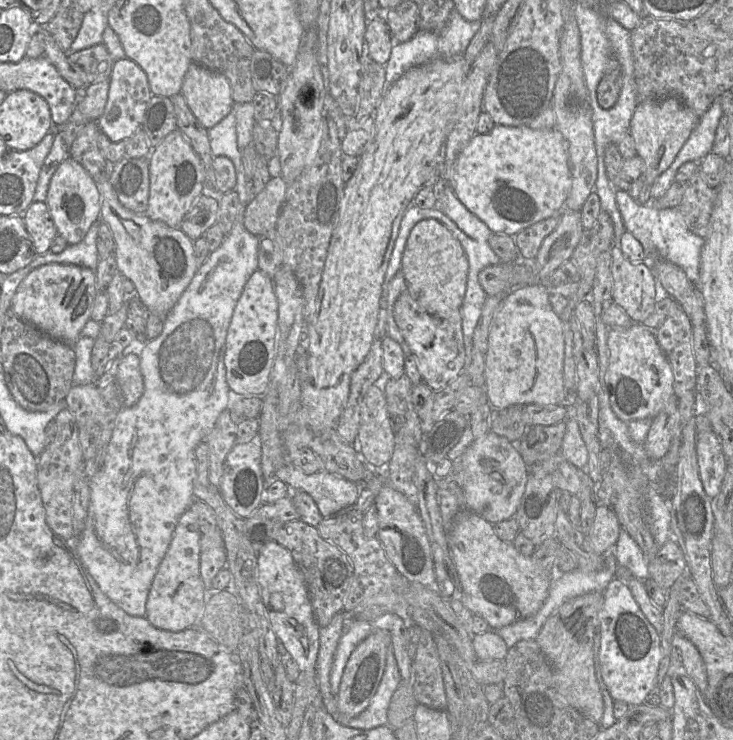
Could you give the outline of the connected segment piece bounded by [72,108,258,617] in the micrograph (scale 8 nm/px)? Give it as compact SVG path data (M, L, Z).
M234 108L219 123L207 130L212 156L227 157L234 165L236 172L235 191L238 194L240 202L239 212L232 230L225 236L221 245L209 254L203 264L199 265L190 283L167 314L161 333L155 339L147 341L143 345L137 345L140 358L140 372L144 382L143 394L134 406L123 408L113 423L112 435L104 464L90 484L90 505L84 530L78 537L75 536L75 542L72 545L76 556L100 590L119 608L134 617L146 617L146 602L153 578L169 548L180 516L190 507L191 502L195 499L193 493L194 478L196 474L195 448L200 442L204 441L206 435L214 427L220 414L229 407L230 402L233 401L233 397L237 395L237 393L233 392L226 383L225 367L223 362L225 339L233 310L243 288L251 274L258 270L258 237L249 233L244 226L244 213L246 206L255 197L255 195L253 193L247 193L246 177L241 160L241 151L238 149L237 145L236 117Z

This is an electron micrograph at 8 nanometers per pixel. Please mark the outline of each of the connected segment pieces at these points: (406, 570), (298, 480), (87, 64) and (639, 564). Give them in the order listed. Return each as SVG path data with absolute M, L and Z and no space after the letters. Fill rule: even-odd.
M386 483L374 502L378 512L379 539L389 561L410 583L417 582L425 587L436 581L431 546L417 507L401 492Z
M291 462L277 471L276 478L284 481L292 491L309 494L323 518L328 518L355 504L360 485L326 470L308 474Z
M103 43L77 52L68 52L69 60L79 65L86 74L87 84L110 79L115 60Z
M623 528L616 544L607 552L606 554L614 555L619 566L629 570L635 578L641 581L649 579L649 560L636 541Z

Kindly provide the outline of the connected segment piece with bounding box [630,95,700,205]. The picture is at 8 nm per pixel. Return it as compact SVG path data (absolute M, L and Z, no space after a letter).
M674 95L638 104L630 123L630 134L635 142L637 156L645 163L645 171L640 177L643 186L637 198L638 203L644 205L648 202L655 180L672 165L699 120L700 117Z

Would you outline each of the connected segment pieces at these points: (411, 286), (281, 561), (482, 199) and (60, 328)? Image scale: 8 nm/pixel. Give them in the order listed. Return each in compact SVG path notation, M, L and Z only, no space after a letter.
M436 219L419 221L411 230L402 257L406 290L428 314L447 318L460 309L465 295L468 259L457 238Z
M271 541L258 554L260 596L278 639L296 661L300 671L316 670L320 647L320 627L315 619L305 579L290 551Z
M495 125L489 133L475 134L471 138L468 144L458 155L452 169L452 180L448 182L448 184L451 186L461 203L480 220L482 220L493 233L514 237L523 229L559 214L564 209L566 199L568 198L572 186L572 176L569 168L568 142L556 128L534 130L528 126Z
M50 263L32 270L18 285L10 308L23 321L30 323L54 339L74 344L90 319L98 291L95 272L89 268Z

